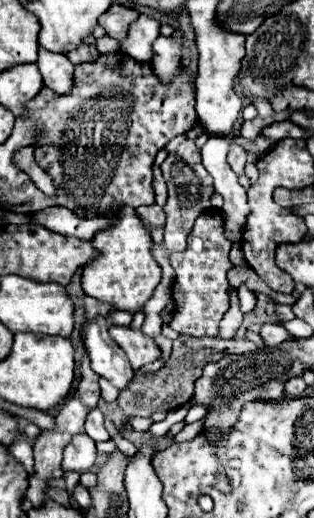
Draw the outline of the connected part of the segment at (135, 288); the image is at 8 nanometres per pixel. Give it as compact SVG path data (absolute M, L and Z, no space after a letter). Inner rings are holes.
M117 209L113 225L97 233L97 237L91 239L91 245L97 249L97 257L83 267L81 279L85 295L111 303L121 311L141 311L161 281L161 267L151 255L151 231L141 223L135 209Z

